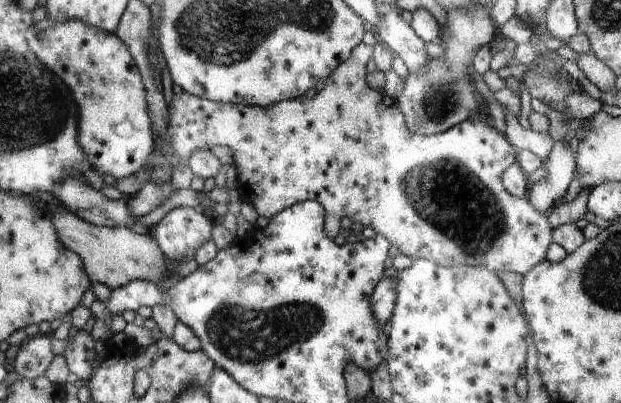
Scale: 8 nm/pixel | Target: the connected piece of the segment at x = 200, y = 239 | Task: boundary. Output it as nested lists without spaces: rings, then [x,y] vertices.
[[[178,207],[165,215],[151,232],[163,253],[172,263],[188,260],[200,245],[211,240],[213,219],[193,208]]]

